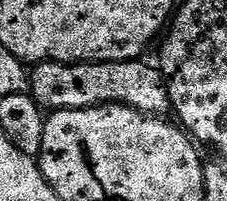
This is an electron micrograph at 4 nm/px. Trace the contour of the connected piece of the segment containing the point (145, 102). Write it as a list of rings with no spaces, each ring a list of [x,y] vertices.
[[[145,58],[136,59],[108,59],[104,63],[61,63],[60,61],[44,61],[35,63],[29,68],[28,94],[47,112],[63,111],[64,109],[86,109],[88,107],[102,107],[105,103],[125,103],[127,107],[135,107],[146,115],[166,117],[171,114],[172,106],[170,94],[166,88],[166,79],[161,70],[150,63],[145,63]]]

